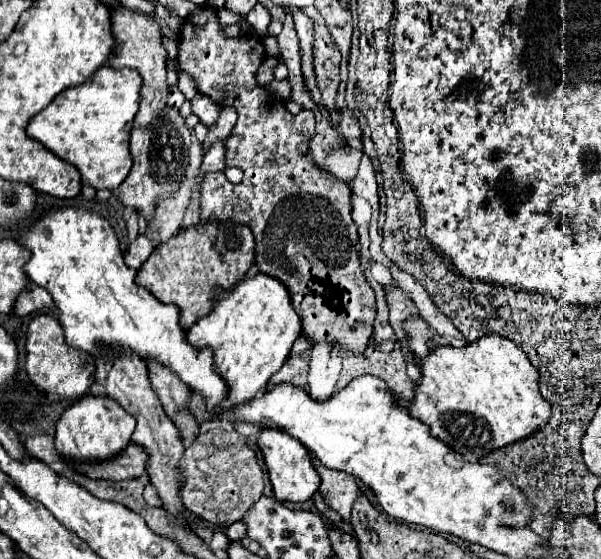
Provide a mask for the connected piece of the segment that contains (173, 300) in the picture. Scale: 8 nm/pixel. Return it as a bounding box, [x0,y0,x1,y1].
[139,224,255,330]

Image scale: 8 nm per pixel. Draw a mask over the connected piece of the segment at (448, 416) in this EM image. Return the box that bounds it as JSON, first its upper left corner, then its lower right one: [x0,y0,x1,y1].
[409,334,553,462]

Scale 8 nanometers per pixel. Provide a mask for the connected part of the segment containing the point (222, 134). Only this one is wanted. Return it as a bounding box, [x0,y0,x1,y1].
[203,108,237,154]

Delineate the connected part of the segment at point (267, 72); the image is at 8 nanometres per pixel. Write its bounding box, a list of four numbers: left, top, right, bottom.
[257,58,279,86]

